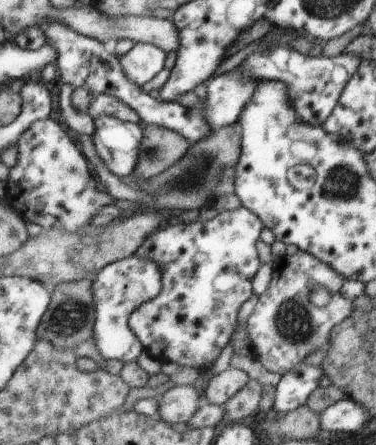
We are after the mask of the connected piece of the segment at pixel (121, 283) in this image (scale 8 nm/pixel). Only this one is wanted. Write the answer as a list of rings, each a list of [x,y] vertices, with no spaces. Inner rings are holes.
[[[132,255],[105,265],[91,282],[93,302],[96,306],[96,319],[93,321],[91,339],[96,343],[104,360],[114,359],[124,364],[136,361],[144,349],[129,325],[129,317],[145,301],[160,293],[160,268],[148,258]]]

